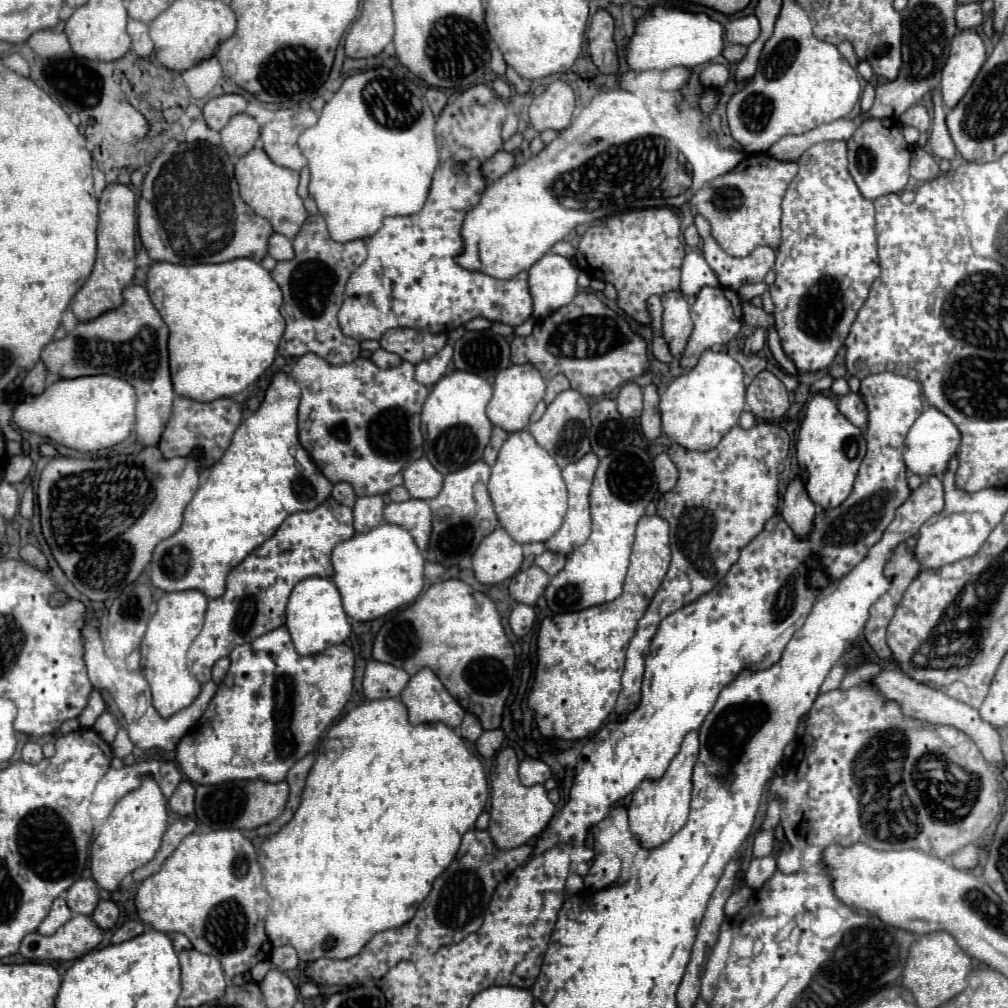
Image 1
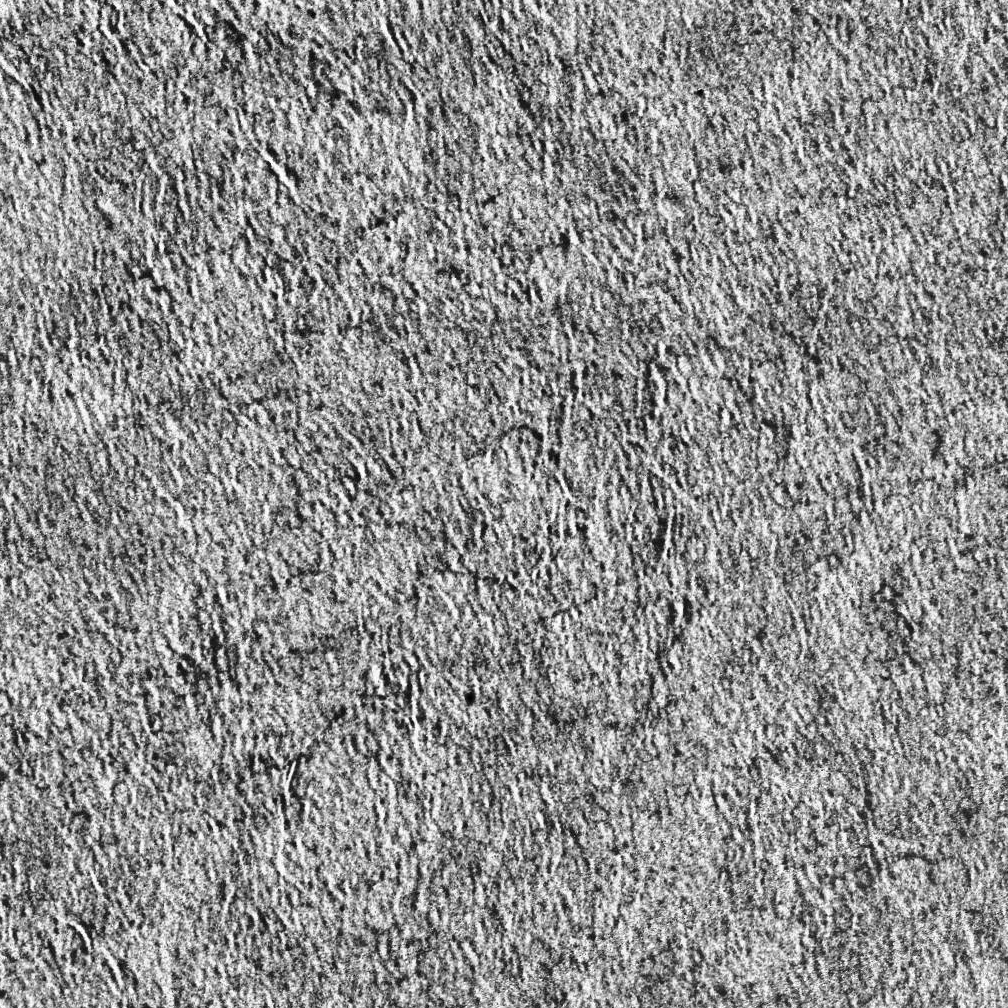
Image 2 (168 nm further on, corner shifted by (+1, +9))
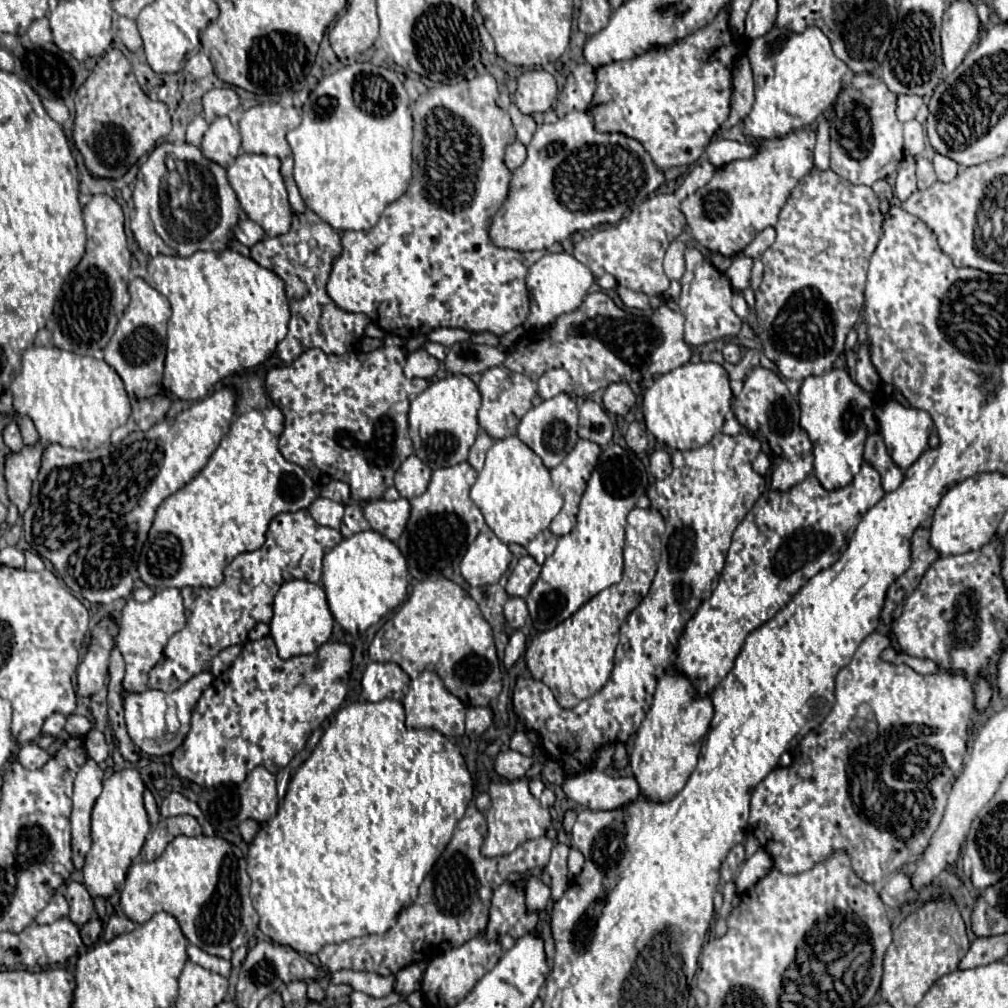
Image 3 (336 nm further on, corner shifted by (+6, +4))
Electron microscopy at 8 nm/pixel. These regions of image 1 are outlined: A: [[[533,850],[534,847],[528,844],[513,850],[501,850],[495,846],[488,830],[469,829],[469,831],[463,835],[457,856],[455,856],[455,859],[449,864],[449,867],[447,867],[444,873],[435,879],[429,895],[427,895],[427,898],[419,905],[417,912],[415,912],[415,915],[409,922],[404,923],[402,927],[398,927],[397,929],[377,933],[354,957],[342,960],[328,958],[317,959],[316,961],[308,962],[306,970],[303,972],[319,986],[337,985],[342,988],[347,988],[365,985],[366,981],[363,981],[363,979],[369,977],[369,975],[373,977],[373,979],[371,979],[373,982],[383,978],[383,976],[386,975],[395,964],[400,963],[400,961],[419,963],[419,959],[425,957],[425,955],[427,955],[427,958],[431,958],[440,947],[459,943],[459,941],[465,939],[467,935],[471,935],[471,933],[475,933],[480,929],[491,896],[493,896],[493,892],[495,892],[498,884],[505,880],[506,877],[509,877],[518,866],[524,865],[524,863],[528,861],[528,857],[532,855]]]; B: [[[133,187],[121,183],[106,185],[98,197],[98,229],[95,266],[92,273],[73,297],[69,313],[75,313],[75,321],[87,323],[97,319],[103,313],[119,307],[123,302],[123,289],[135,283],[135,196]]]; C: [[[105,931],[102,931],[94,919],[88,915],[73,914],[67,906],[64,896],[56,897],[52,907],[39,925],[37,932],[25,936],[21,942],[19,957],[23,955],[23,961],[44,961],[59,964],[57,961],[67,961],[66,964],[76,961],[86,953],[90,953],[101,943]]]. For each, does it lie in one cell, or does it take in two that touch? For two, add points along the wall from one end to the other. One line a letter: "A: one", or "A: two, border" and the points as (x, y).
A: one
B: one
C: two, border (74, 914), (51, 934), (46, 935), (37, 932)

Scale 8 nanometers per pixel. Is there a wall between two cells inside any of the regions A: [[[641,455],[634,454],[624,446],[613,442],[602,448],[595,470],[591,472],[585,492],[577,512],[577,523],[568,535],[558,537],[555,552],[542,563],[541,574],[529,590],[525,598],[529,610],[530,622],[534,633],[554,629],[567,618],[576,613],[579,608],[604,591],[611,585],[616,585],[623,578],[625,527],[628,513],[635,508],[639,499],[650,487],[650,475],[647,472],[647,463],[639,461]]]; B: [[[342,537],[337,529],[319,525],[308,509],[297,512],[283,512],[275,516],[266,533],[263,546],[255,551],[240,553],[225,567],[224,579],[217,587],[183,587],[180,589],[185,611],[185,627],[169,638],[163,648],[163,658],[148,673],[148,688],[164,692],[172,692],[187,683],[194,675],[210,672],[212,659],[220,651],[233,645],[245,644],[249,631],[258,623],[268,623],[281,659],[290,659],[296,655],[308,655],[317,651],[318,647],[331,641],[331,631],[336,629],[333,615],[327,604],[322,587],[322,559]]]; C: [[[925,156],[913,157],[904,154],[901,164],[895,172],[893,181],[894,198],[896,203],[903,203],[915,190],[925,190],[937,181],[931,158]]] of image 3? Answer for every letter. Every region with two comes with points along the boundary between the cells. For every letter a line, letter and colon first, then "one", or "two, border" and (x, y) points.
A: one
B: two, border (319, 583), (298, 578), (286, 580), (273, 596), (272, 616), (269, 619), (269, 623)
C: two, border (917, 157), (915, 159), (915, 178), (918, 189)

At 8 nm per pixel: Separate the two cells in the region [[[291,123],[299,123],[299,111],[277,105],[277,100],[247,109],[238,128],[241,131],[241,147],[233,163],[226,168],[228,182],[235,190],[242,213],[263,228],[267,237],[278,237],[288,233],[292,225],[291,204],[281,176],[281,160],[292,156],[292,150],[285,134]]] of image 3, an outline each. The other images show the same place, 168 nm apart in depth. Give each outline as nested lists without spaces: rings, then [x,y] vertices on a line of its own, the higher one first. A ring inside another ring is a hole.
[[[277,100],[247,109],[238,128],[241,131],[241,147],[247,153],[263,153],[283,160],[292,156],[285,134],[291,123],[299,123],[299,111],[277,105]]]
[[[239,147],[239,153],[233,163],[226,168],[228,182],[235,190],[242,213],[263,228],[267,237],[278,237],[288,233],[292,225],[291,204],[285,188],[284,177],[281,176],[281,160],[277,157],[262,155],[263,153],[247,153]]]

